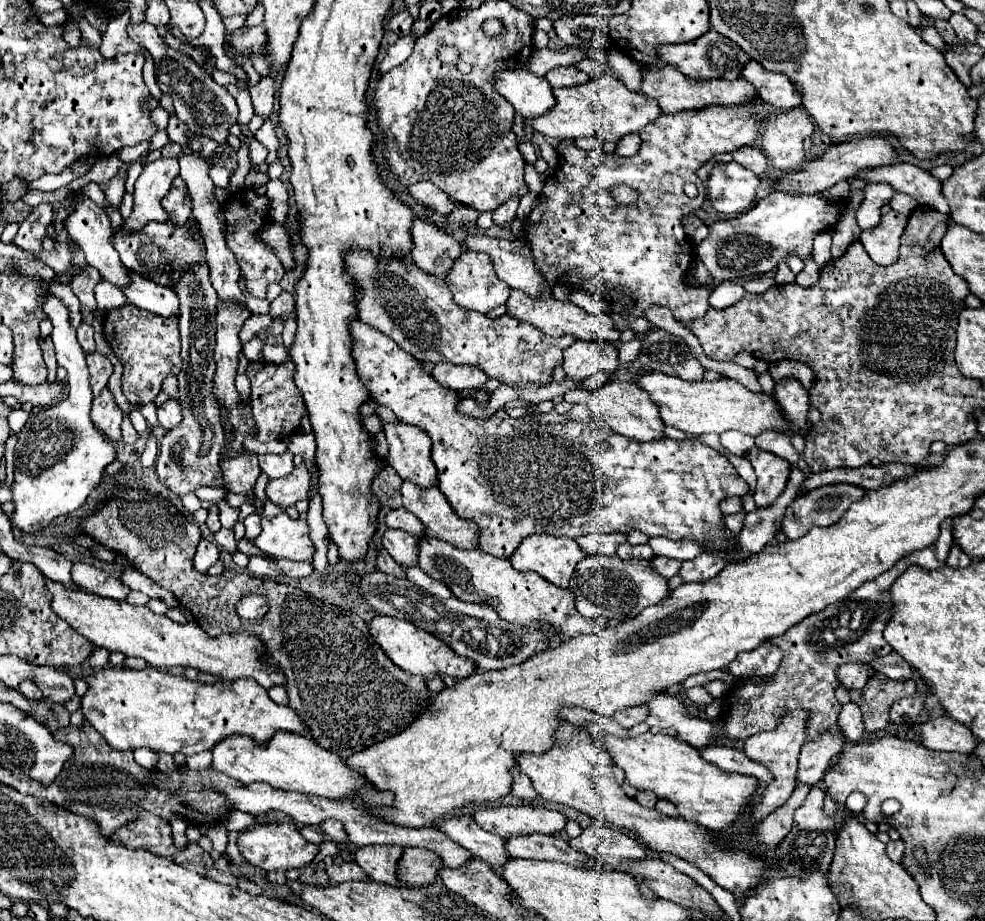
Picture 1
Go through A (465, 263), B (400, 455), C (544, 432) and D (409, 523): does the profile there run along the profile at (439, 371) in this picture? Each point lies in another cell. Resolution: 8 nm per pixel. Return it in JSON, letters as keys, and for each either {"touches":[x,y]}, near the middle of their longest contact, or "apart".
{"A":"apart","B":"apart","C":{"touches":[441,383]},"D":"apart"}

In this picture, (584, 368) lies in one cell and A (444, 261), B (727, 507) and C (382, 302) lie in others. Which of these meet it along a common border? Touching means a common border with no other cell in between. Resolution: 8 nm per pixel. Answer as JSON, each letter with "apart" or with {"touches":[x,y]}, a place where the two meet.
{"A":"apart","B":"apart","C":{"touches":[564,351]}}

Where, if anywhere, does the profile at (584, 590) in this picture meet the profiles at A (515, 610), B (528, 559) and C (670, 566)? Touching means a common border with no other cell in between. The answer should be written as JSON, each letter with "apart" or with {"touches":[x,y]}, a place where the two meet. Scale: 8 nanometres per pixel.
{"A":{"touches":[579,612]},"B":{"touches":[574,571]},"C":{"touches":[656,571]}}

